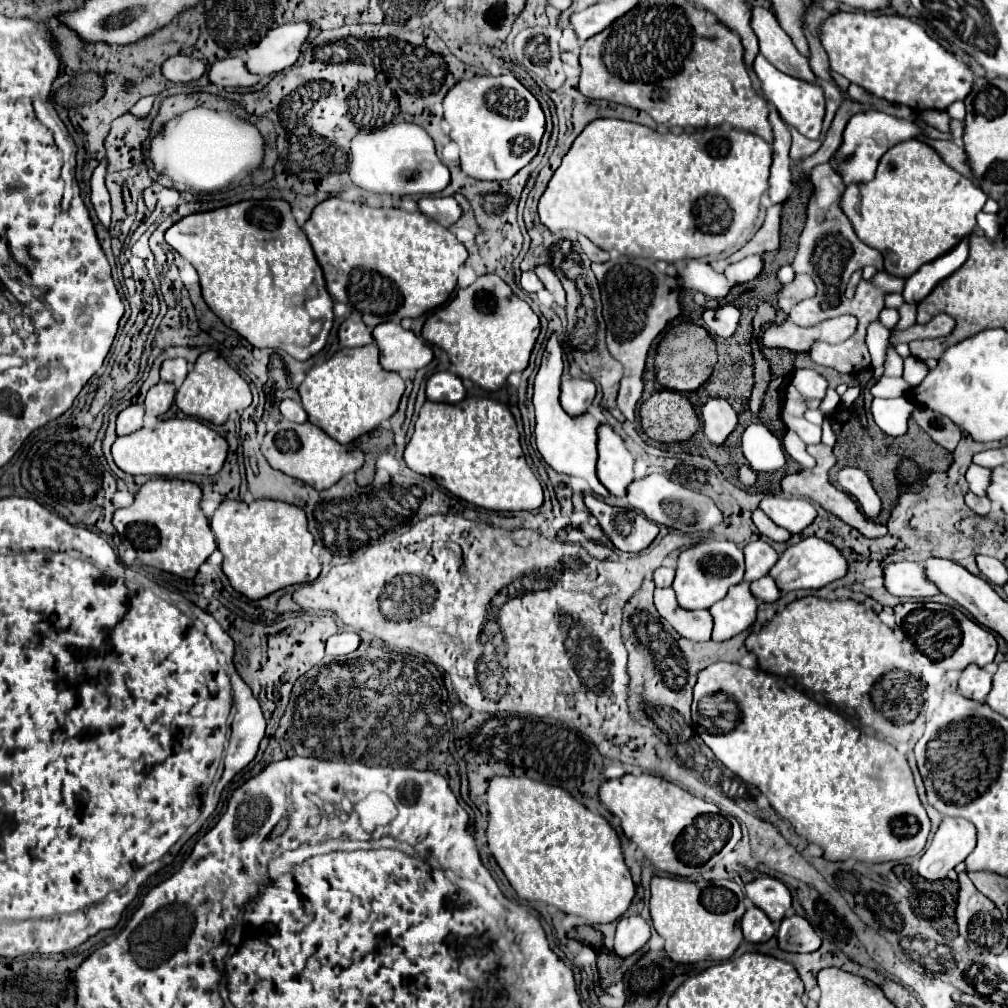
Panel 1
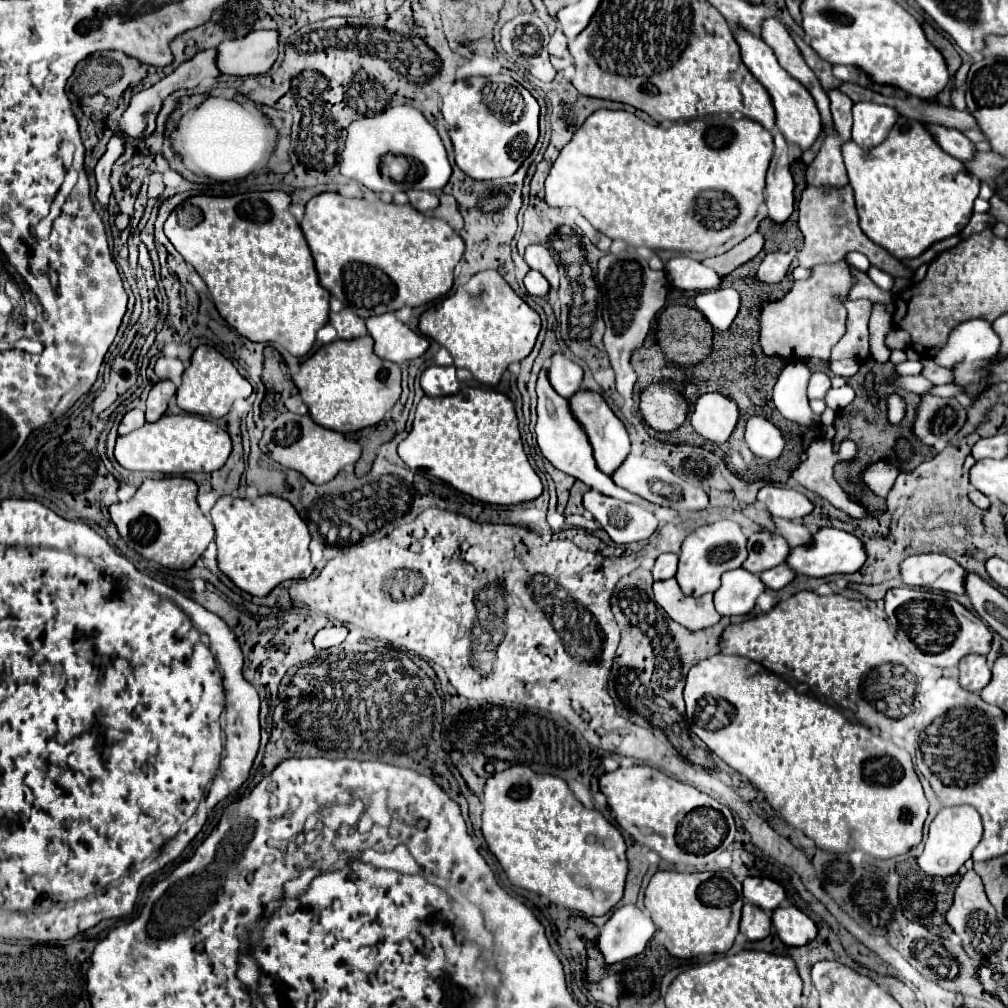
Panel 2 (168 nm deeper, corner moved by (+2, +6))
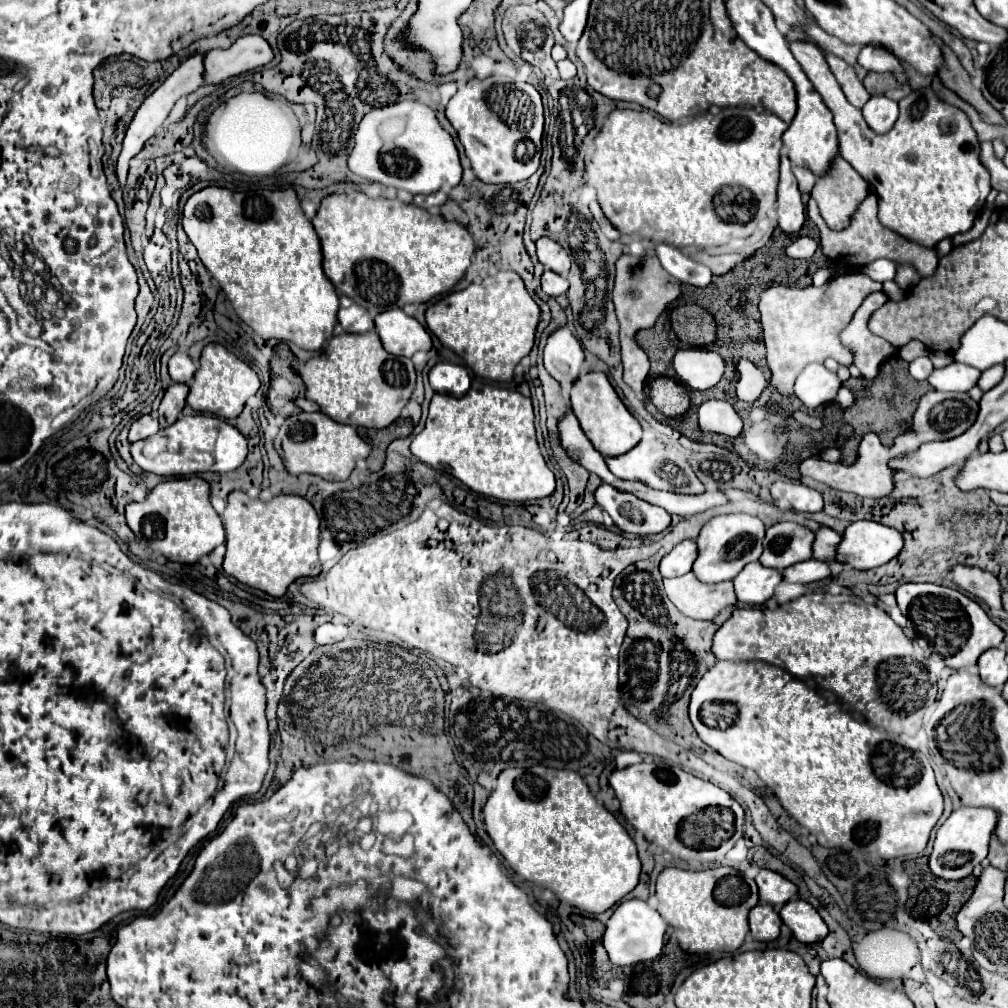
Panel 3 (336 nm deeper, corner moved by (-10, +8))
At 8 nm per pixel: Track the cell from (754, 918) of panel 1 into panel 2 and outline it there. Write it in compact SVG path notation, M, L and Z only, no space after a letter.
M744 904L740 932L746 934L748 940L764 940L770 934L770 928L772 928L770 916L764 910L760 910L754 904Z

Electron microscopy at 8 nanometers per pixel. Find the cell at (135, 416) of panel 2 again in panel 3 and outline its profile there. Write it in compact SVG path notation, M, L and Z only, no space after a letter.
M144 414L136 422L132 422L130 432L128 432L128 440L136 442L136 440L142 440L142 438L148 438L148 436L156 434L158 430L160 430L158 418L152 416L152 414Z

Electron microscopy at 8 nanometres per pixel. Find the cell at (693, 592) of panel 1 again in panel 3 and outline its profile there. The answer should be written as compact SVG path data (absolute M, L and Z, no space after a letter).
M724 514L714 516L696 538L698 558L692 566L696 578L704 584L718 584L724 580L732 580L746 564L756 562L762 554L764 540L764 524L750 514Z

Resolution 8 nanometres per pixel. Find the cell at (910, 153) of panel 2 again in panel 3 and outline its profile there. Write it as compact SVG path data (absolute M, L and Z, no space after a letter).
M806 40L790 42L790 50L792 50L794 58L798 60L798 64L802 66L804 74L808 76L808 80L814 84L814 88L820 92L826 106L834 114L840 154L870 184L870 190L880 196L880 200L878 200L880 224L894 230L896 234L904 236L906 240L916 242L926 248L934 248L944 238L968 232L972 228L976 216L984 208L986 196L990 194L990 176L988 176L988 170L978 160L978 144L980 142L976 138L976 132L970 126L968 116L962 110L940 102L934 96L934 92L926 86L926 88L920 88L908 96L908 110L900 112L894 128L884 136L876 136L864 122L862 112L846 100L846 96L844 96L840 84L836 82L834 74L830 72L822 52L812 42L806 42Z

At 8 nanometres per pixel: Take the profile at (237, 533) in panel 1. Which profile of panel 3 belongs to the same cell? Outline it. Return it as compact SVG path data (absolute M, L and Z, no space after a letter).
M234 490L228 496L222 522L226 528L224 570L238 582L280 598L294 580L320 574L320 518L302 496L282 494L262 502L260 498L250 498L246 492Z

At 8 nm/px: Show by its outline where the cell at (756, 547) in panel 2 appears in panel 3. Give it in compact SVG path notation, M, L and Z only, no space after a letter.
M778 522L766 528L764 552L760 564L776 570L784 570L796 562L804 562L812 556L814 532L794 522Z

